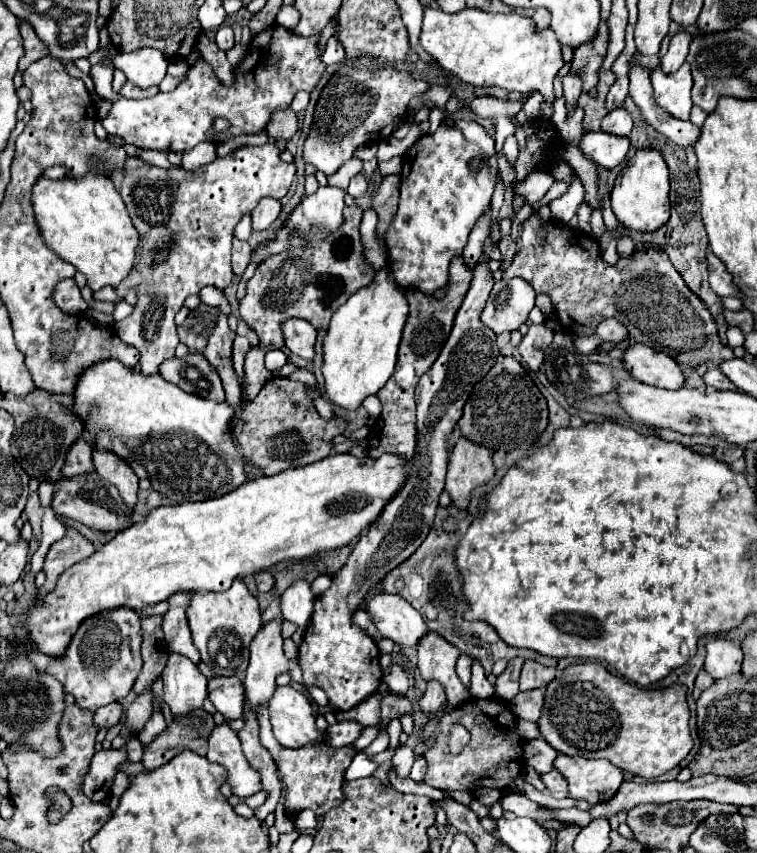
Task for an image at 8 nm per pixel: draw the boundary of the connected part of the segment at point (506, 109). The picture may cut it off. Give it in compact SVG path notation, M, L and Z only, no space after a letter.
M475 96L473 102L469 102L469 108L481 116L493 122L495 126L495 149L497 159L501 156L503 142L507 136L515 134L515 126L511 118L522 108L519 103L511 103L495 96Z

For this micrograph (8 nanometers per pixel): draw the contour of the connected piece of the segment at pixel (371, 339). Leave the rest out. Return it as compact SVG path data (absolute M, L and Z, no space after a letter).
M387 266L377 270L375 280L367 288L359 288L359 292L351 294L349 300L333 314L323 340L323 376L325 392L335 404L355 410L361 406L365 396L377 394L391 378L407 316L409 304L405 290L395 284Z

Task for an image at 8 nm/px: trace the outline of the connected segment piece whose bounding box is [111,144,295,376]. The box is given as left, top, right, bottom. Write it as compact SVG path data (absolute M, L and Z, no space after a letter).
M275 144L239 148L193 172L183 168L163 170L139 158L127 158L125 168L111 176L133 226L141 234L133 272L117 286L120 299L124 299L127 288L139 290L137 308L119 326L115 322L115 330L119 328L117 336L141 352L139 372L143 376L159 374L159 364L175 356L175 346L179 344L175 314L181 310L185 298L199 294L209 284L225 290L231 282L233 228L263 196L281 200L289 192L293 178L295 164L283 162Z

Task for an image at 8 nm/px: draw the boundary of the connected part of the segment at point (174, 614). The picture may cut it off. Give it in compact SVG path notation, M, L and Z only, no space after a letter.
M177 592L175 596L169 596L165 602L169 604L167 614L163 616L163 632L167 640L167 648L171 648L177 654L187 656L191 662L199 662L199 650L191 642L191 632L187 624L187 604L191 602L193 592Z

